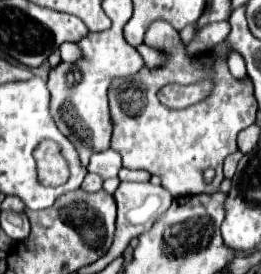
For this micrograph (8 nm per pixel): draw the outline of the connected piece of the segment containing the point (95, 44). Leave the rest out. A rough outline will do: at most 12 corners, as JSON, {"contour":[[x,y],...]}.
{"contour":[[116,23],[48,75],[50,111],[82,165],[110,147],[108,91],[144,59]]}

